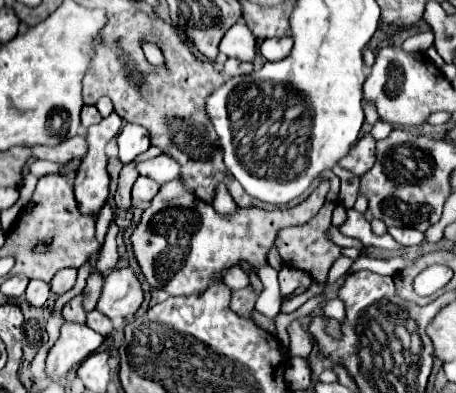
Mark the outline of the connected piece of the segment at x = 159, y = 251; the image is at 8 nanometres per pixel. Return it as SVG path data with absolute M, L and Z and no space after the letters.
M178 179L170 181L160 187L130 237L136 261L152 289L164 289L170 295L200 295L212 281L222 281L224 273L234 265L242 265L242 261L250 265L250 273L266 265L276 233L314 217L324 205L328 189L330 181L322 179L310 197L294 207L274 211L248 207L238 209L238 213L228 219L218 215L210 203L200 201L194 193L184 189Z

